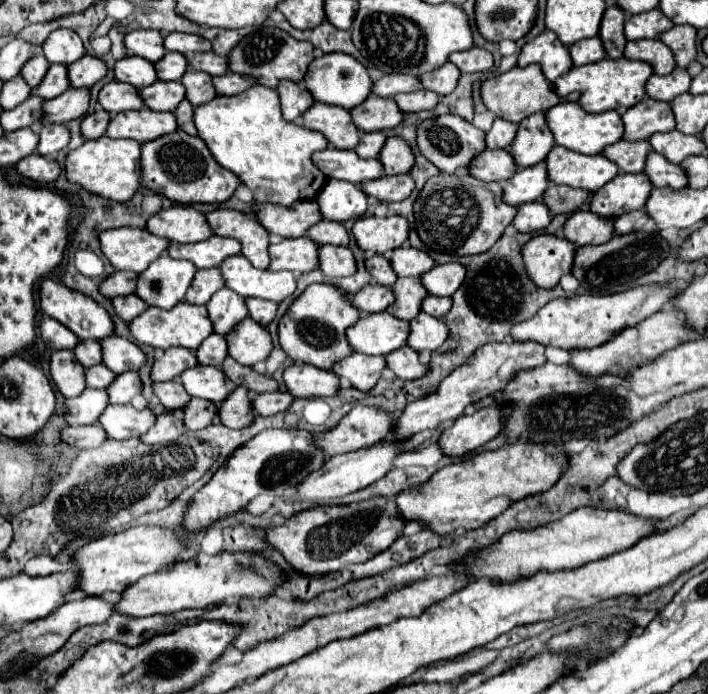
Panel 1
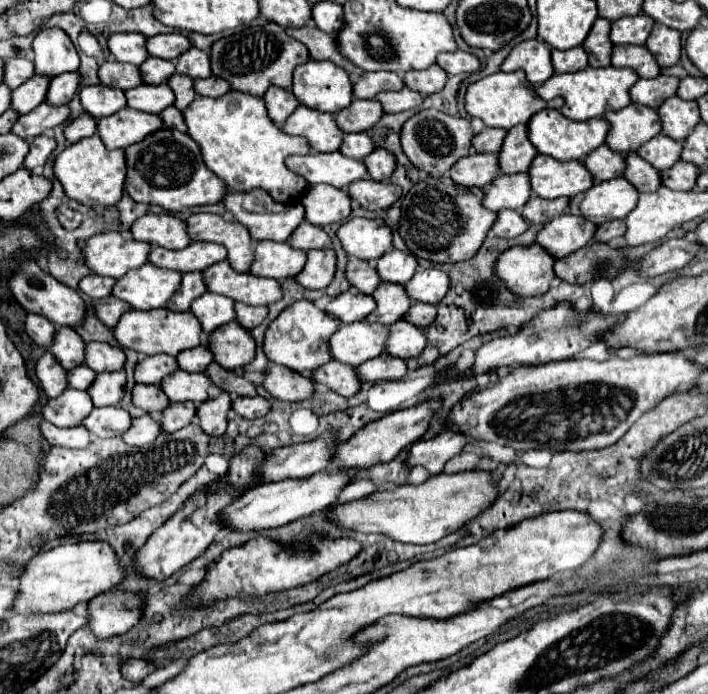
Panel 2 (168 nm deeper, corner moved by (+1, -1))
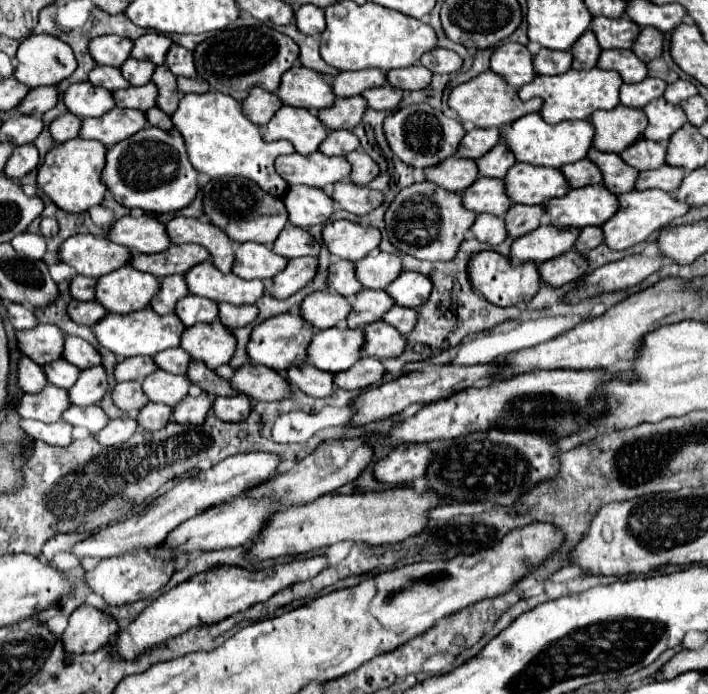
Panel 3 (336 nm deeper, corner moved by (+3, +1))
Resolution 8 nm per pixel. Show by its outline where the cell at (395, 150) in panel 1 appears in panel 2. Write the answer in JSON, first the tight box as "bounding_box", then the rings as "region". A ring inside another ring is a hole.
{"bounding_box":[362,149,396,181],"region":[[[374,149],[374,153],[366,155],[362,161],[374,181],[388,181],[396,167],[396,157],[386,149]]]}

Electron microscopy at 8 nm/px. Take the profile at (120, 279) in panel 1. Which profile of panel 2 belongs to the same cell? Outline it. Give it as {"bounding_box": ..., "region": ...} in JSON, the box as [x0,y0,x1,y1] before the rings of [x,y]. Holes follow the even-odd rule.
{"bounding_box":[80,273,116,299],"region":[[[90,273],[80,281],[80,291],[86,293],[90,299],[100,299],[100,297],[108,297],[112,293],[114,283],[116,283],[116,279],[112,279],[112,277],[100,277],[100,275]]]}

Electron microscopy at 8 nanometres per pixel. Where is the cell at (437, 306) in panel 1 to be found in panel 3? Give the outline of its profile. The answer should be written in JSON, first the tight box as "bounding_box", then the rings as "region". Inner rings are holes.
{"bounding_box":[384,305,418,335],"region":[[[394,305],[392,311],[388,311],[388,315],[384,315],[384,321],[390,323],[392,327],[396,327],[398,331],[402,331],[404,335],[408,335],[418,323],[418,311]]]}

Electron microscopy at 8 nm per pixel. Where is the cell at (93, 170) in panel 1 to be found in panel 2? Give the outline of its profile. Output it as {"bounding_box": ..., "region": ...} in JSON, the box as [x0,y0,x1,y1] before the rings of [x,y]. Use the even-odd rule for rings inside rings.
{"bounding_box":[54,135,126,207],"region":[[[92,135],[88,139],[82,139],[78,143],[68,145],[54,161],[54,175],[62,183],[64,193],[70,199],[76,199],[78,203],[86,207],[112,207],[120,201],[124,193],[124,177],[126,177],[126,161],[122,149],[106,149],[102,145],[102,139],[98,135]]]}

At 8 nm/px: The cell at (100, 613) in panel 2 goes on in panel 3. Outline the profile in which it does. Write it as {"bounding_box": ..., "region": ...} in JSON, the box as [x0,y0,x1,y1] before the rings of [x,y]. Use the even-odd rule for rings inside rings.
{"bounding_box":[62,605,118,653],"region":[[[80,605],[72,615],[62,641],[70,653],[94,653],[110,643],[112,635],[118,633],[114,617],[98,611],[90,605]]]}

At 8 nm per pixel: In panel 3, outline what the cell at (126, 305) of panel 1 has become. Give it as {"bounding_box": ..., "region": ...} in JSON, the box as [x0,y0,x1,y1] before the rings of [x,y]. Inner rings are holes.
{"bounding_box":[68,301,108,327],"region":[[[72,301],[68,305],[68,313],[76,323],[94,327],[108,311],[98,303],[98,301]]]}

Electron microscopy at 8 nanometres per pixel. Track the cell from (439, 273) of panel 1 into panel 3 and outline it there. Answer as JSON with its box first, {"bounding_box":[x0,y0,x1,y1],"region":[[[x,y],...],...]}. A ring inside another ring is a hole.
{"bounding_box":[386,271,432,307],"region":[[[404,271],[396,281],[392,281],[386,291],[388,295],[392,295],[392,299],[402,305],[402,307],[420,307],[428,295],[432,293],[432,279],[428,275],[422,273],[414,273],[414,271]]]}

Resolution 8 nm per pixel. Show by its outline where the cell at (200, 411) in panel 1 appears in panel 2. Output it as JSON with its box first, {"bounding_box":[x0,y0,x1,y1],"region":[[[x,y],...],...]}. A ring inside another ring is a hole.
{"bounding_box":[160,401,196,433],"region":[[[186,401],[186,403],[170,403],[162,411],[162,419],[160,419],[162,431],[174,433],[174,431],[186,427],[188,423],[192,423],[194,415],[196,415],[196,405],[192,405],[190,401]]]}

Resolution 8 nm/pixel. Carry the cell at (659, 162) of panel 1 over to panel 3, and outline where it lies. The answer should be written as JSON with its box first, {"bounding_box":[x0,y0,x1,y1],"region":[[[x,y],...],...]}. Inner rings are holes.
{"bounding_box":[588,149,638,195],"region":[[[590,149],[588,157],[600,167],[600,171],[604,171],[604,185],[610,191],[616,191],[616,195],[622,195],[622,193],[636,189],[638,171],[634,167],[630,167],[628,163],[624,163],[620,159],[620,155]]]}

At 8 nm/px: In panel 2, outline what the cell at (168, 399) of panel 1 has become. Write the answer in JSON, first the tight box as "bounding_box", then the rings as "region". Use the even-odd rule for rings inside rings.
{"bounding_box":[132,385,170,414],"region":[[[134,385],[132,389],[132,403],[140,409],[144,409],[147,414],[155,414],[162,409],[166,409],[166,405],[170,403],[168,397],[162,393],[160,387],[156,385]]]}

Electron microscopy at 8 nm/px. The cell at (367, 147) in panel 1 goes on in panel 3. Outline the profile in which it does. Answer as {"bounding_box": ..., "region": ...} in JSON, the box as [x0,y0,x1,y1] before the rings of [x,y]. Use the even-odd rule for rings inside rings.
{"bounding_box":[320,131,360,155],"region":[[[330,131],[326,141],[320,145],[320,151],[326,155],[348,155],[350,151],[360,149],[360,139],[352,131]]]}

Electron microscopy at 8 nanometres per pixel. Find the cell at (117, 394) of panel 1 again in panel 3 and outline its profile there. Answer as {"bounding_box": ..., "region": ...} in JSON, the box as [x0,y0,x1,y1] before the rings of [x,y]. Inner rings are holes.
{"bounding_box":[68,365,108,407],"region":[[[98,365],[98,367],[84,369],[68,393],[72,405],[88,407],[88,405],[98,405],[106,395],[106,391],[108,391],[108,375],[106,369]]]}

